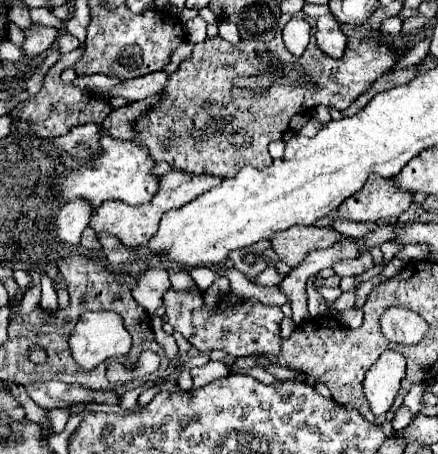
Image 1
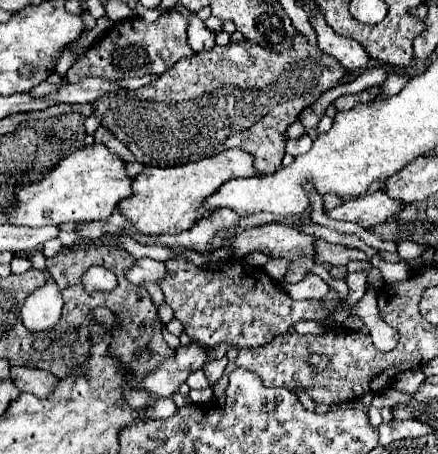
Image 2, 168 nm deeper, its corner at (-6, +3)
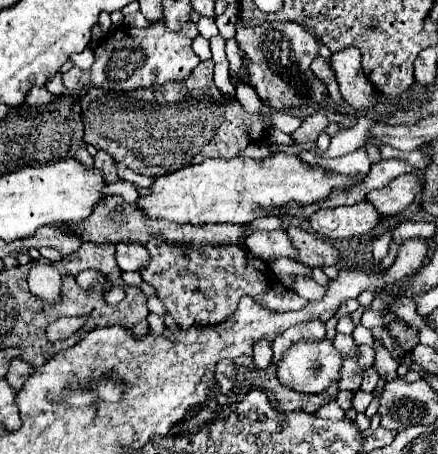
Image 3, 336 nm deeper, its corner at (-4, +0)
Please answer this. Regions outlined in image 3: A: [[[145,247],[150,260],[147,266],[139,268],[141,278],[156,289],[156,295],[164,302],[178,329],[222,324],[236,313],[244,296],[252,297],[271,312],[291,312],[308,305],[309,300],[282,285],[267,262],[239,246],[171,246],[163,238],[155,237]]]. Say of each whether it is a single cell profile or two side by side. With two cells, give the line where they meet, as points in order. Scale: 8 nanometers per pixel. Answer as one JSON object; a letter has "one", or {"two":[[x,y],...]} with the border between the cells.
{"A":"one"}

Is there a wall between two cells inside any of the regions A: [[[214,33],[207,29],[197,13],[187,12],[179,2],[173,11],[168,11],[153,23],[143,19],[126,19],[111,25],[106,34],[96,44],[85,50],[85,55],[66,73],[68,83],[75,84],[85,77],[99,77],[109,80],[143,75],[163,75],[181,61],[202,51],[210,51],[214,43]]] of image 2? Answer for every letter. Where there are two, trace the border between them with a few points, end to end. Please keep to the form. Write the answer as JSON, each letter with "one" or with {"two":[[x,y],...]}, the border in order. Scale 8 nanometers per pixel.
{"A":{"two":[[174,10],[180,12],[187,19],[186,41],[195,52]]}}

